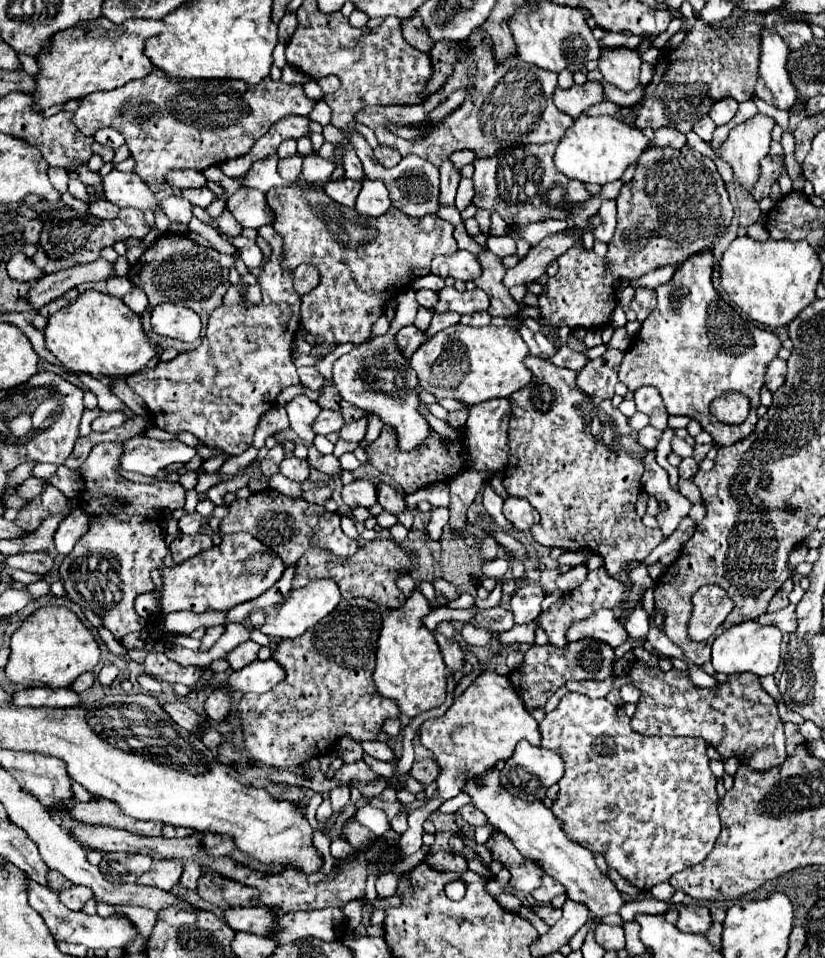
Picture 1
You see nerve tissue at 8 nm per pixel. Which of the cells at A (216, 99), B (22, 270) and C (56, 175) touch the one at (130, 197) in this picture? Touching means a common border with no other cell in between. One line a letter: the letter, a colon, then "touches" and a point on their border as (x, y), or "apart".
A: touches (142, 178)
B: apart
C: apart

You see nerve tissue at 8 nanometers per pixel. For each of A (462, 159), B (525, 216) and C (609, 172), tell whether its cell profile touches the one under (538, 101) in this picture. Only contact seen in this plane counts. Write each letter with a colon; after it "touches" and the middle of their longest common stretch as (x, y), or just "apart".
A: touches (463, 150)
B: touches (517, 145)
C: touches (566, 131)

